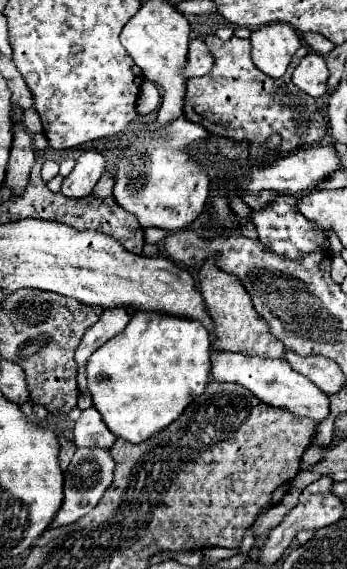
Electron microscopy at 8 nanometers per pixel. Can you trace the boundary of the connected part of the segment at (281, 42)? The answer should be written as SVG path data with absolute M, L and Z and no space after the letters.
M273 23L253 31L253 63L269 77L279 79L295 51L301 47L301 39L297 31L287 23Z

